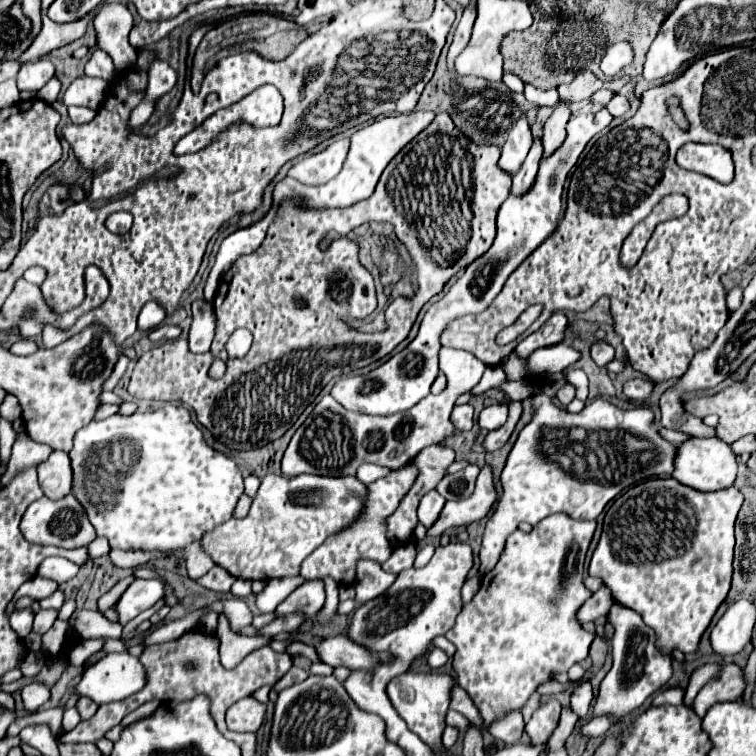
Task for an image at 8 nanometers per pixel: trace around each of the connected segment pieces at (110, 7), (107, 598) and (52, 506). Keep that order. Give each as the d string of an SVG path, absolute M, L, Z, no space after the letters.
M106 3L102 11L94 17L94 27L98 35L98 47L106 49L114 63L122 67L136 65L136 49L128 43L130 29L134 25L132 13L120 3Z
M128 575L126 579L122 579L122 581L118 581L106 595L102 595L100 599L98 599L98 611L100 613L104 613L104 611L108 611L116 601L118 601L118 595L128 587L128 583L132 583L136 577L134 575Z
M46 495L40 497L26 509L22 523L20 523L20 531L30 543L58 545L58 547L66 547L66 549L82 547L82 545L88 545L92 539L96 539L94 527L90 527L90 521L86 519L86 511L74 495L66 495L56 501Z

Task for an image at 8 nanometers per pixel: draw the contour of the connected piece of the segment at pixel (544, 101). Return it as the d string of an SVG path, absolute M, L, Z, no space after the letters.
M526 85L524 97L526 97L532 105L536 105L536 107L556 107L556 103L558 103L558 91L556 91L556 89L540 91L540 89L536 89L536 87Z

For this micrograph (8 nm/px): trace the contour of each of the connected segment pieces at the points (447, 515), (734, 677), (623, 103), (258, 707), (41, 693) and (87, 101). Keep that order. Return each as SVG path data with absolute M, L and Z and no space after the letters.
M486 463L478 475L476 489L470 499L464 501L448 501L438 517L438 521L428 529L428 535L442 535L446 529L470 525L488 515L492 505L496 503L498 493L494 487L492 467Z
M724 665L720 679L710 681L696 695L692 703L692 711L698 717L704 717L706 711L718 701L738 701L744 691L744 673L738 665Z
M614 95L614 99L610 101L608 105L608 111L614 115L614 117L620 117L624 113L628 113L630 109L630 101L624 97L624 95Z
M254 697L240 699L226 711L226 723L230 731L258 731L264 723L266 705Z
M30 683L22 689L22 700L25 709L36 711L50 698L50 689L42 683Z
M78 77L64 93L64 105L82 105L98 109L104 101L104 91L108 84L105 80L93 77Z

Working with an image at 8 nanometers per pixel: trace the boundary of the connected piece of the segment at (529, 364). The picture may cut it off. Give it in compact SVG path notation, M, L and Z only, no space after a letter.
M556 343L556 345L536 349L526 359L518 359L516 351L512 351L510 355L506 355L500 361L500 367L506 369L508 379L524 379L526 375L528 377L530 375L548 377L552 373L564 371L568 365L578 361L578 357L580 357L580 353L576 349L572 349L564 343Z

